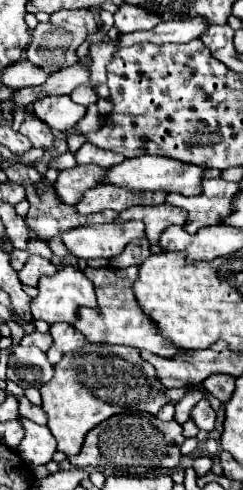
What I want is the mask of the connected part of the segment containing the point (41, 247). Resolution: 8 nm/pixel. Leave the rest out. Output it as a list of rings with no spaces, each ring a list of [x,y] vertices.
[[[31,238],[27,250],[25,250],[23,254],[19,254],[19,256],[25,258],[25,254],[37,254],[37,256],[43,256],[43,258],[47,258],[47,260],[51,260],[51,256],[53,256],[51,250],[47,248],[47,244],[45,244],[43,240],[39,240],[39,238]]]

